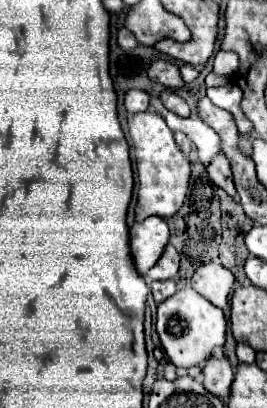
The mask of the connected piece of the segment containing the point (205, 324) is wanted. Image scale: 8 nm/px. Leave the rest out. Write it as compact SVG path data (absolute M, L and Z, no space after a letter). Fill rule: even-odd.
M182 288L174 296L164 300L164 304L158 304L156 332L172 364L180 368L188 368L196 364L202 366L204 360L214 352L214 348L224 346L226 318L220 308L216 308L212 302L200 296L194 288Z

